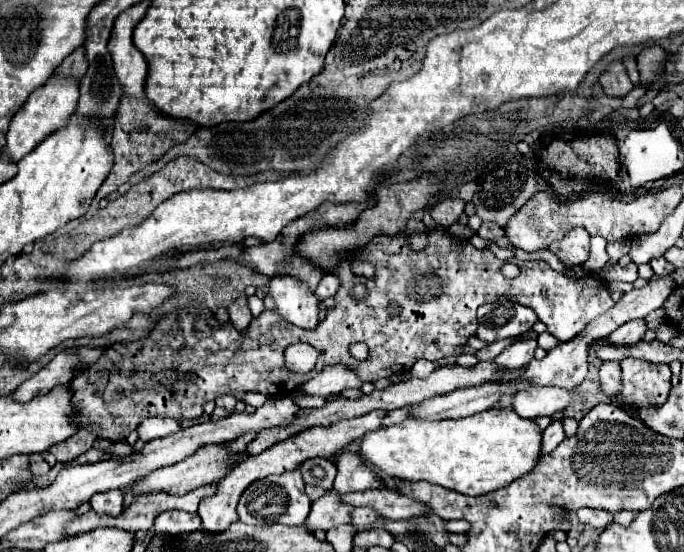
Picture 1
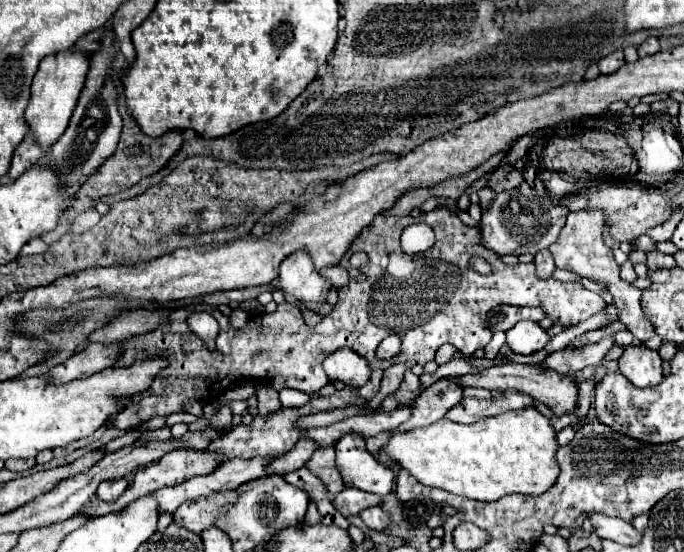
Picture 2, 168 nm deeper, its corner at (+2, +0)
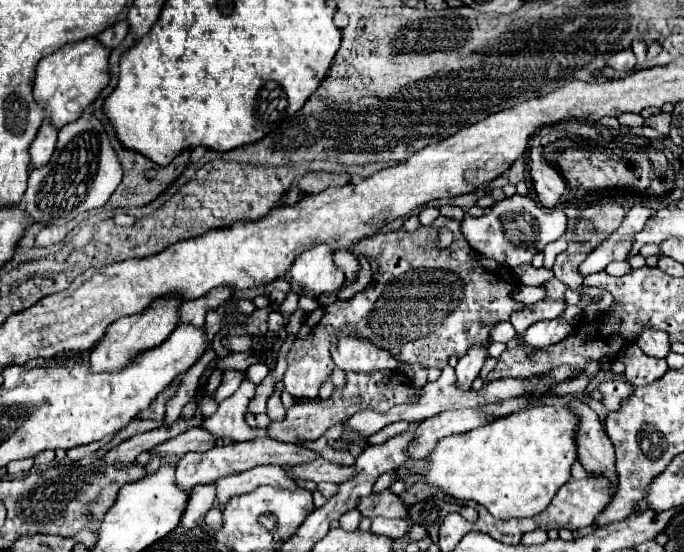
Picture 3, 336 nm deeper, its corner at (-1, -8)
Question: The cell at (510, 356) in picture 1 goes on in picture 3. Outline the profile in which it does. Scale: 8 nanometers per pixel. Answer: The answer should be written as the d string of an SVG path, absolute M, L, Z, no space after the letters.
M560 316L560 318L554 318L554 320L536 322L534 326L530 326L524 332L522 340L524 340L524 344L534 346L534 348L548 348L552 344L562 342L570 334L572 334L572 326Z

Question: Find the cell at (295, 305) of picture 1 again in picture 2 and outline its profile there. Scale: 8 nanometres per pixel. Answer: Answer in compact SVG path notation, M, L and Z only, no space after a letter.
M301 248L281 262L279 286L285 294L293 294L311 304L323 304L331 282L315 270L309 252Z

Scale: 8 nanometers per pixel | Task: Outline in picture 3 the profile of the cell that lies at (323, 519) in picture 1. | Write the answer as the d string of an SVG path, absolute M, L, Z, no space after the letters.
M384 490L380 494L370 494L358 500L356 510L360 510L362 516L366 518L376 518L376 516L386 516L386 518L404 518L408 516L408 508L402 506L400 498L394 496L390 490Z

